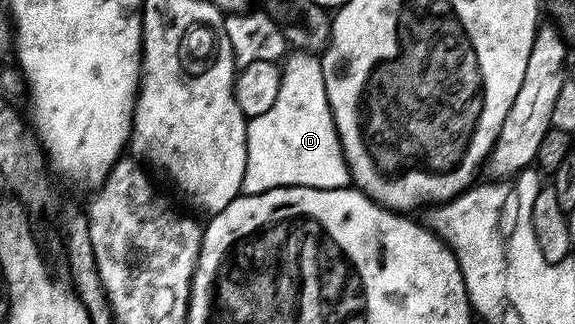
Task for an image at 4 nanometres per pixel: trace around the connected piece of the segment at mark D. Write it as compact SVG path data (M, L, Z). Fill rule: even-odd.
M294 50L292 54L281 67L279 97L275 97L275 105L271 105L267 113L259 113L259 117L248 120L245 128L247 165L241 190L247 195L262 195L280 187L314 187L326 191L351 183L341 138L327 101L320 58L301 50Z

